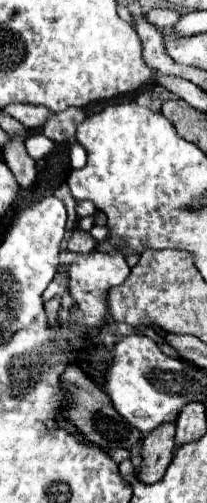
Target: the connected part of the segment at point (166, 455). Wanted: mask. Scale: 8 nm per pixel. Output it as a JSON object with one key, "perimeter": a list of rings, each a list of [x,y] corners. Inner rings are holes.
{"perimeter":[[[162,424],[144,438],[142,444],[142,464],[138,470],[138,480],[142,484],[158,482],[174,456],[174,424]]]}

